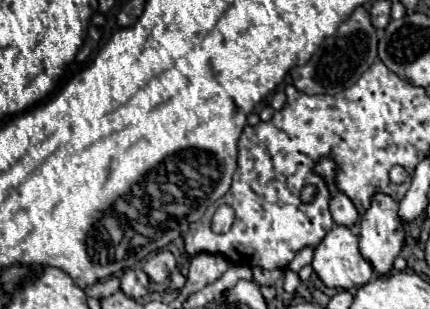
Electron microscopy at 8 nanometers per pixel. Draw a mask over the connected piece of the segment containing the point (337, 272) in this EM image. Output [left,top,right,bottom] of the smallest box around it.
[312,225,374,289]

